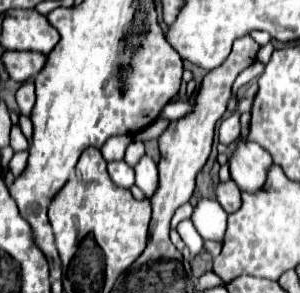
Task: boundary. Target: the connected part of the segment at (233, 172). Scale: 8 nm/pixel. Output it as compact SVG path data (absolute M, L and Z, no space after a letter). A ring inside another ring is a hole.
M242 142L230 158L230 176L242 192L260 192L266 184L272 156L260 144Z

